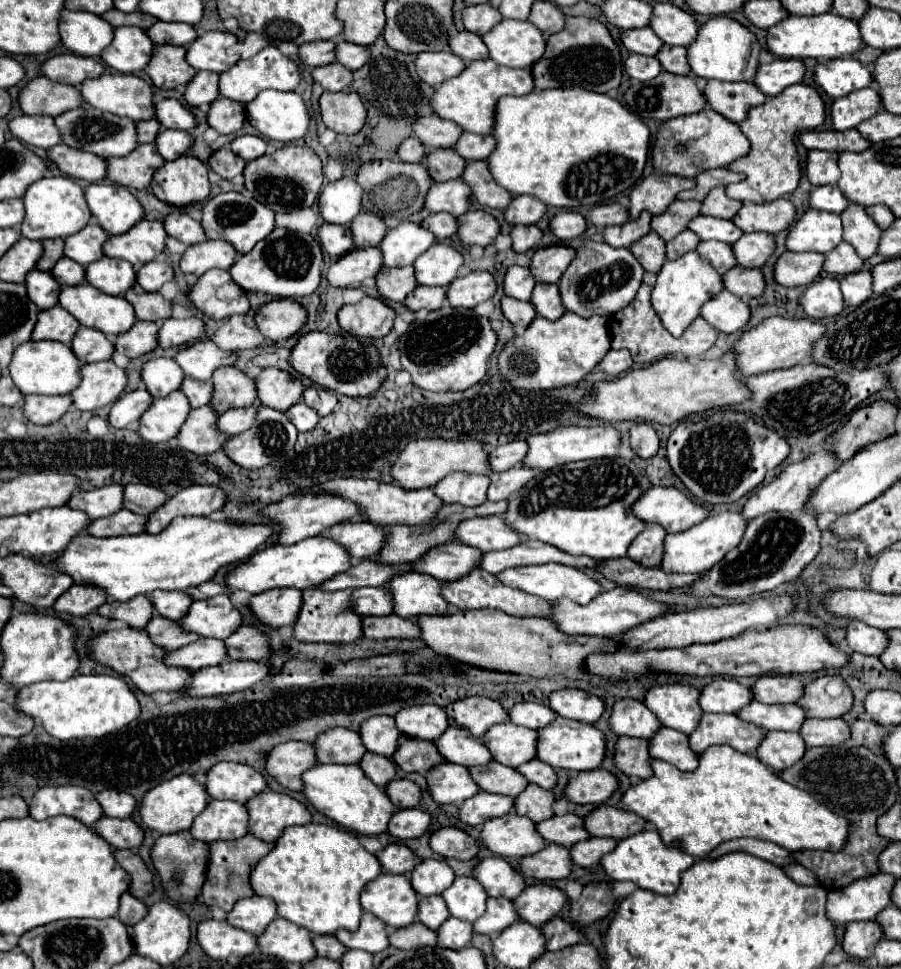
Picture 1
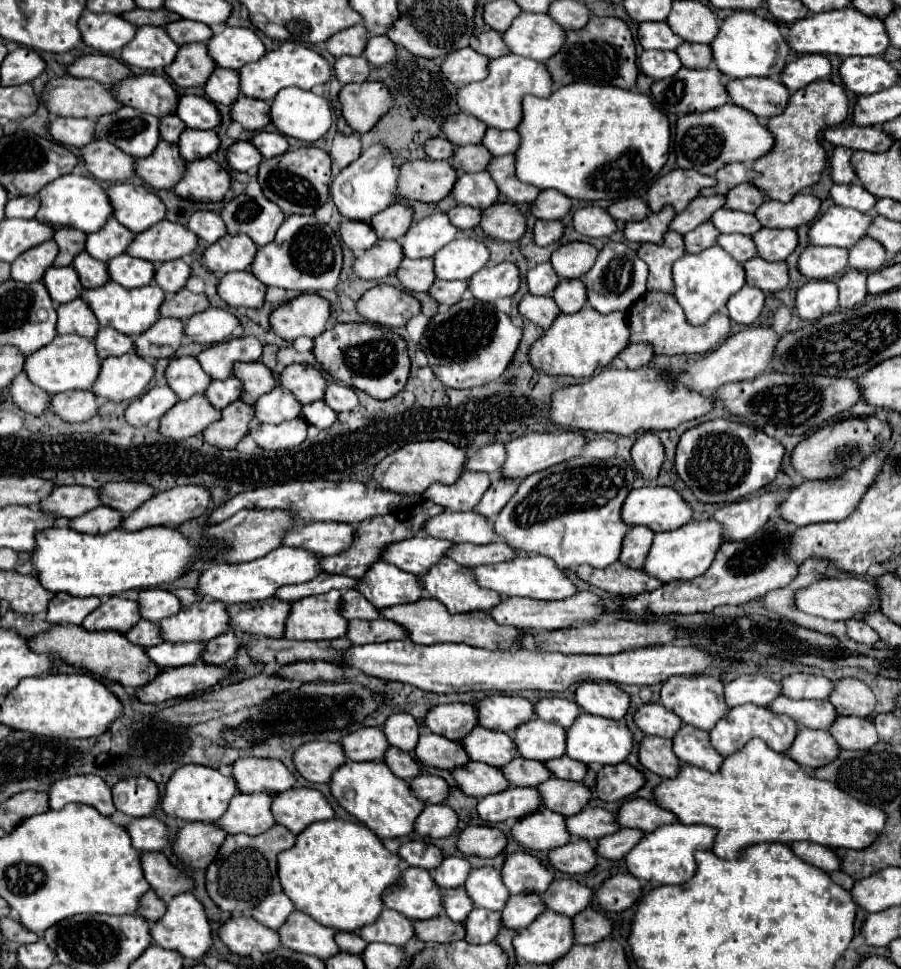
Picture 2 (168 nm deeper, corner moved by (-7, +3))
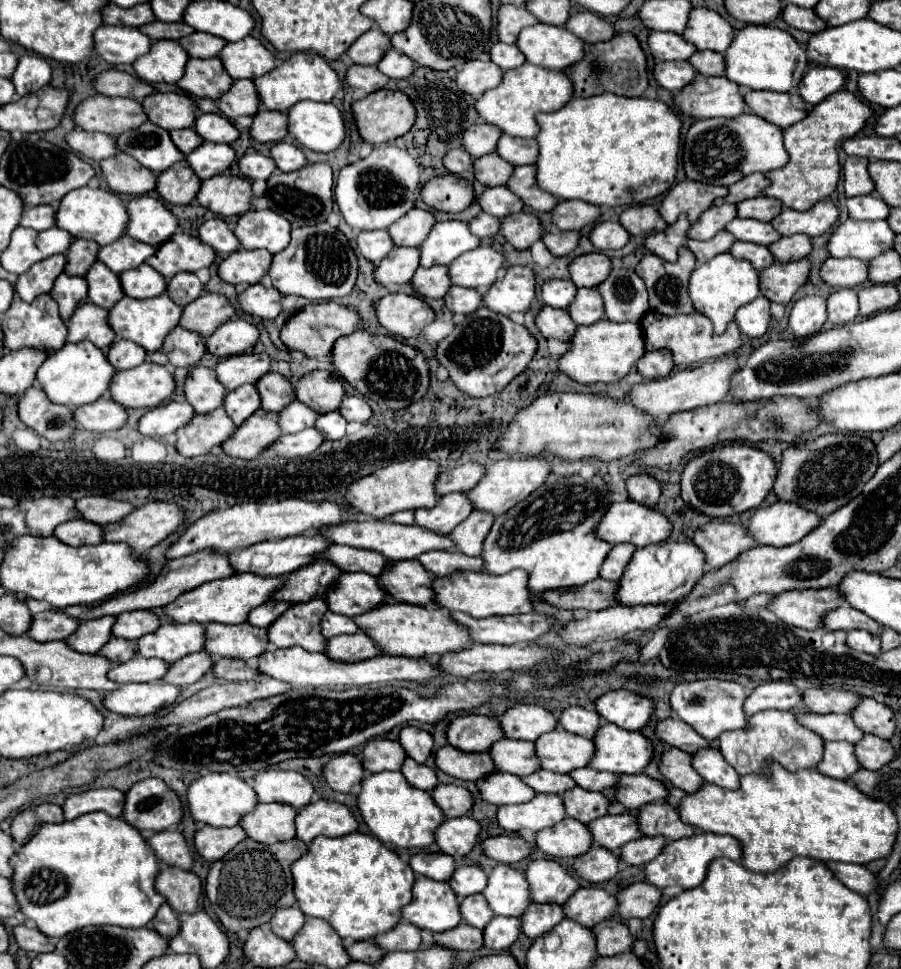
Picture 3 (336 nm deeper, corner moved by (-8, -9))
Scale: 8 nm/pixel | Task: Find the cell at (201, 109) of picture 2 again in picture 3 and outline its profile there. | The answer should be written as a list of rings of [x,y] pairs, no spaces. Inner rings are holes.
[[[200,114],[194,122],[194,130],[208,142],[232,144],[238,138],[236,126],[220,114]]]

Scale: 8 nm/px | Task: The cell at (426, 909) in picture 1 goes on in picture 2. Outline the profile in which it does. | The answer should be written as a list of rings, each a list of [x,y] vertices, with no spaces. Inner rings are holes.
[[[453,888],[453,890],[443,890],[443,908],[451,920],[463,922],[475,906],[465,888]]]

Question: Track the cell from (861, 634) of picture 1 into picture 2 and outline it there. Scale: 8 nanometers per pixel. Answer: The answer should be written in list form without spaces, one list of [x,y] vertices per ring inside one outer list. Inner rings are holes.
[[[849,618],[845,624],[847,624],[847,636],[853,638],[855,642],[873,646],[879,640],[877,632],[873,628],[869,628],[867,624],[863,624],[861,620],[857,620],[857,618]]]

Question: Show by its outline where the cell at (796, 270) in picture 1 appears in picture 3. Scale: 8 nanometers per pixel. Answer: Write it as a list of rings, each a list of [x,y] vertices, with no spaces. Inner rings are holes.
[[[828,258],[820,268],[820,278],[830,286],[854,288],[868,280],[866,262],[856,258]]]

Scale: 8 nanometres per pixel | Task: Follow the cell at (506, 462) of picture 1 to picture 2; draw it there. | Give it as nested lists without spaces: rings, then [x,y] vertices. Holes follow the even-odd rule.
[[[491,444],[487,448],[481,448],[473,454],[467,454],[465,460],[465,470],[467,472],[487,472],[493,474],[503,466],[505,460],[505,452],[503,452],[503,444]]]

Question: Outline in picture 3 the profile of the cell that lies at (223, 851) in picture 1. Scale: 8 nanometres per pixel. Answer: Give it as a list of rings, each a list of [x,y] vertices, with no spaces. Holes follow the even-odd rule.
[[[298,838],[276,842],[272,846],[254,840],[242,840],[224,858],[212,864],[206,880],[206,896],[222,926],[228,932],[246,932],[266,924],[280,908],[296,904],[290,864],[306,852],[306,844]]]

